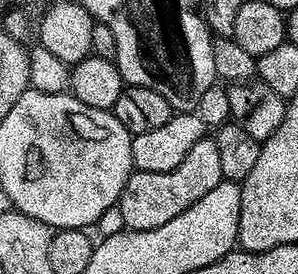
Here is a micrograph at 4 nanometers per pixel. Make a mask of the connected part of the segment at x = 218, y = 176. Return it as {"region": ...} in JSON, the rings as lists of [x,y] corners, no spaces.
{"region":[[[206,136],[190,148],[190,153],[178,168],[170,168],[170,172],[142,172],[136,170],[126,180],[124,191],[118,205],[127,229],[149,230],[162,228],[169,220],[174,220],[181,212],[186,212],[190,204],[198,204],[206,192],[218,188],[220,182],[225,181],[222,176],[222,152],[218,152],[215,137]]]}

